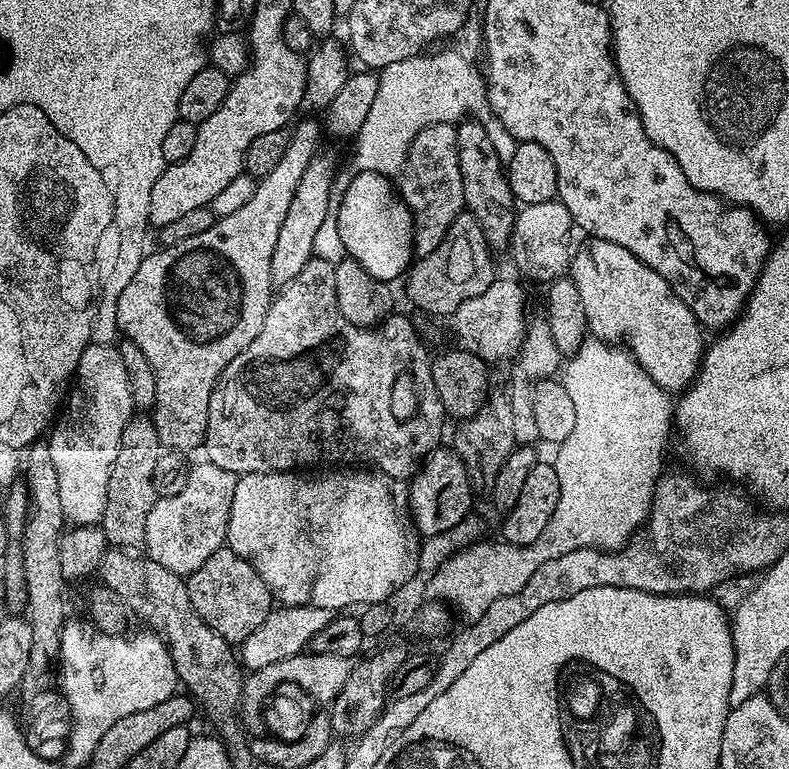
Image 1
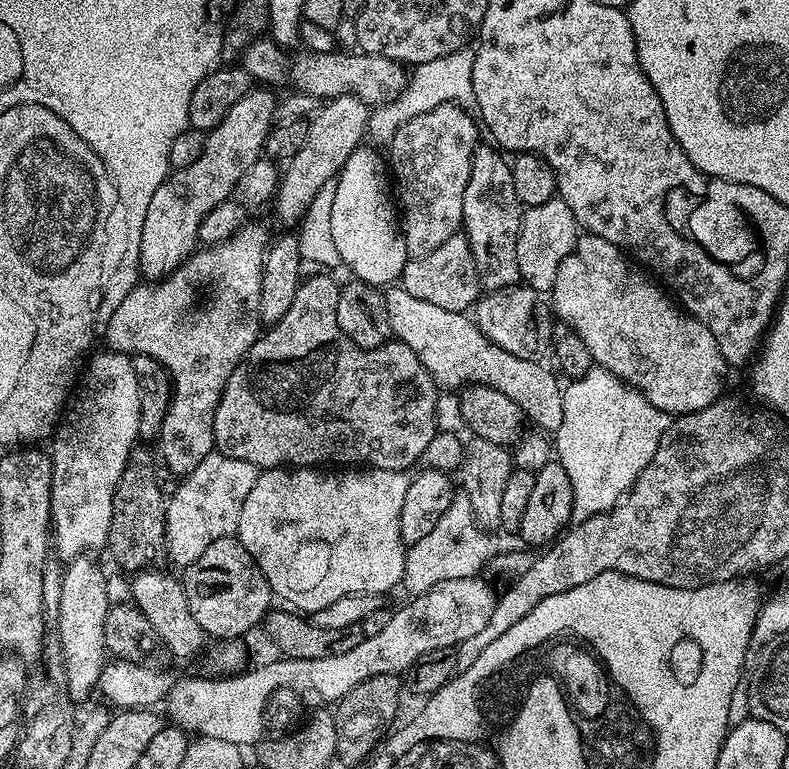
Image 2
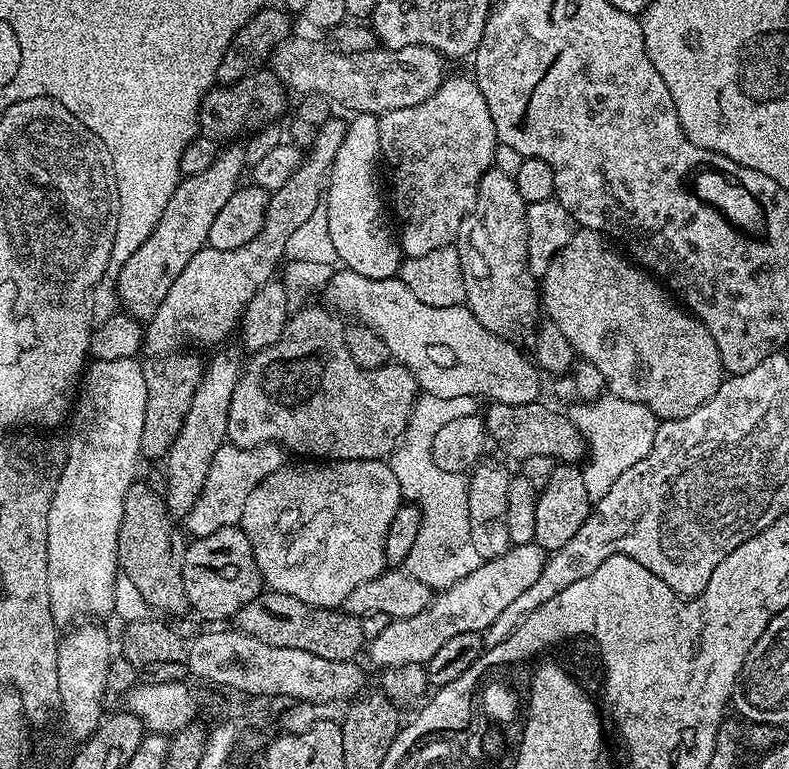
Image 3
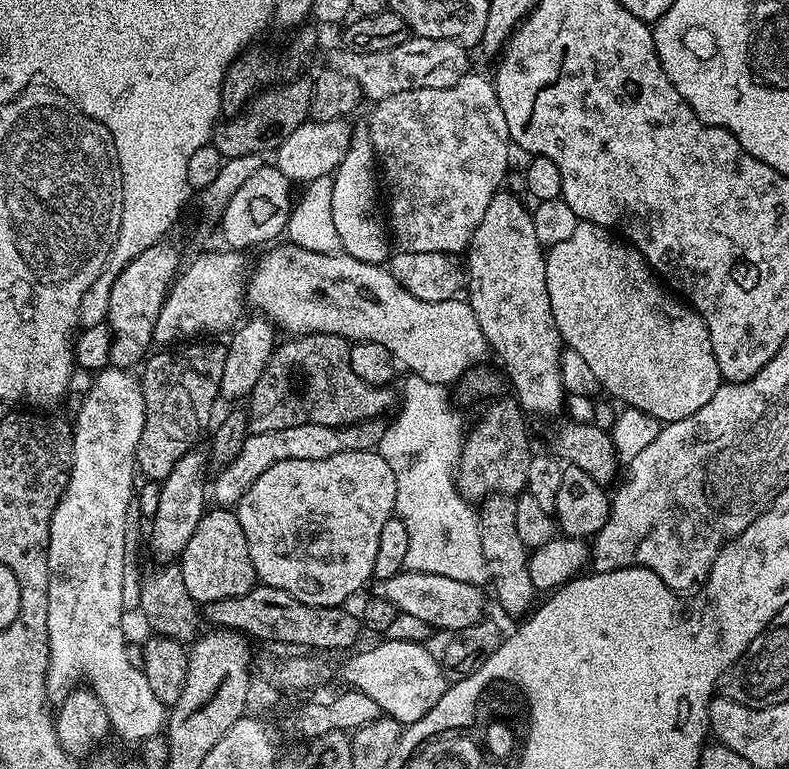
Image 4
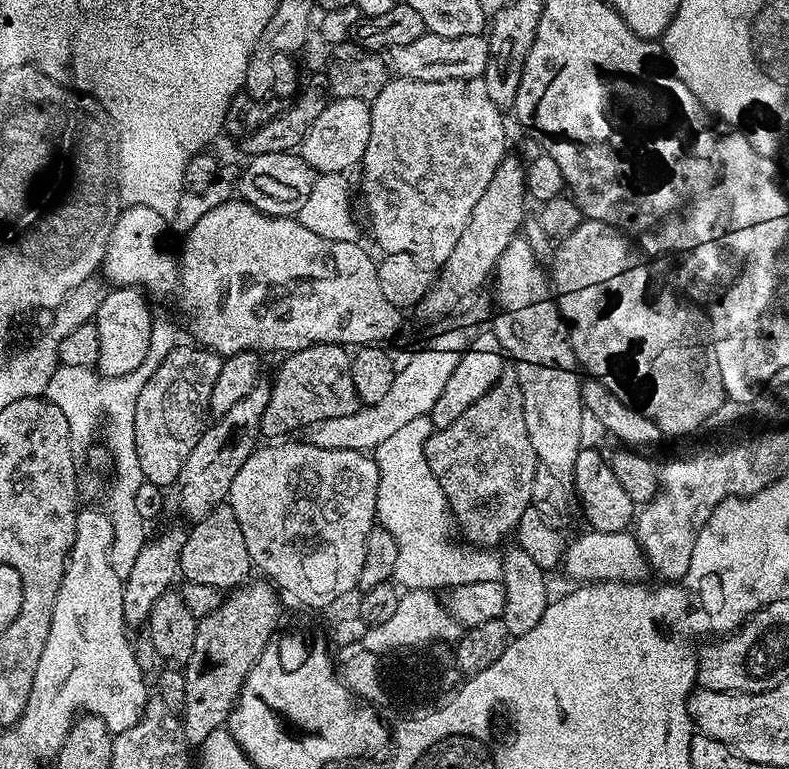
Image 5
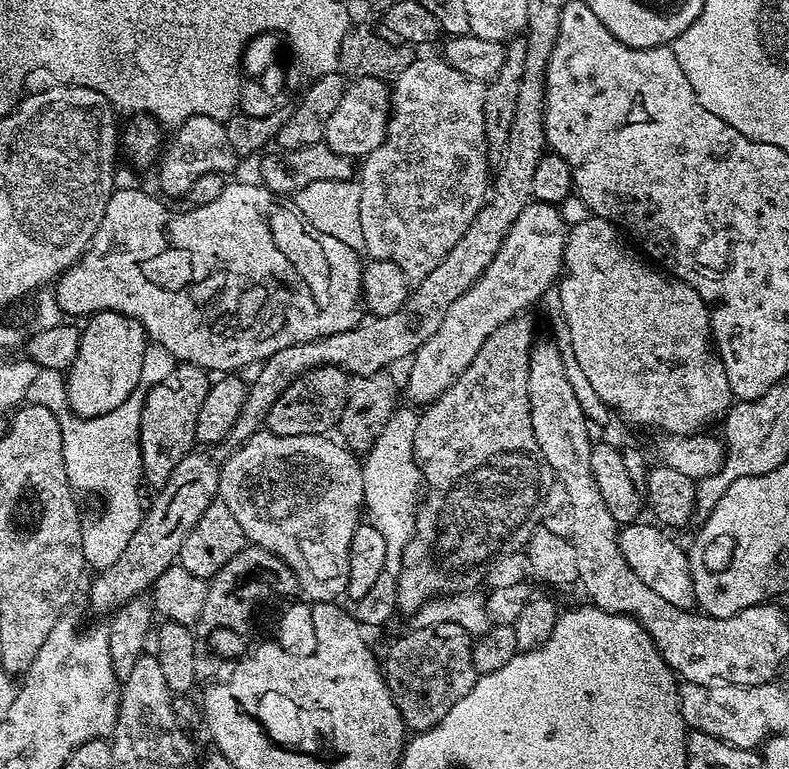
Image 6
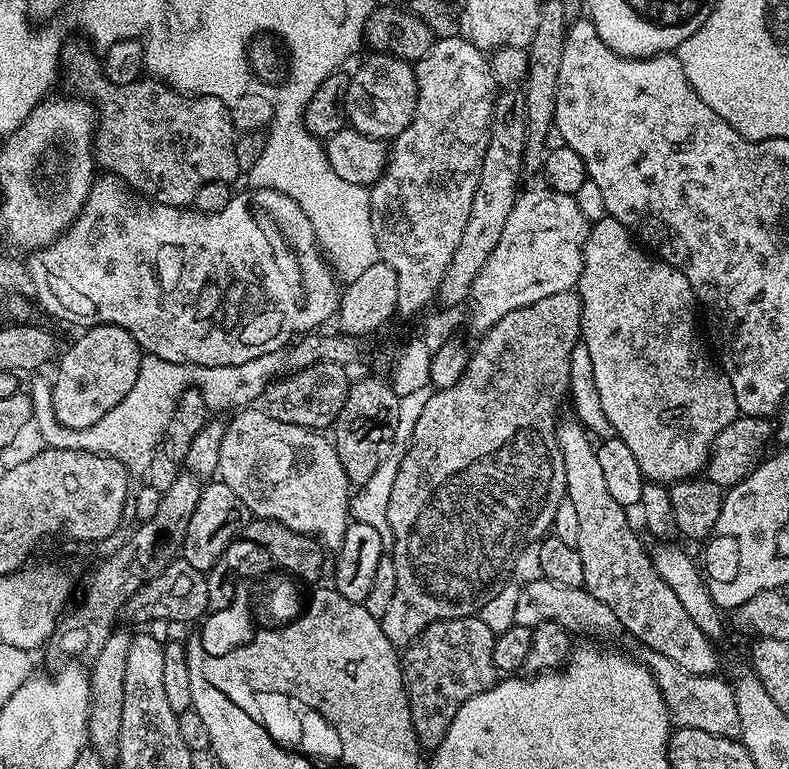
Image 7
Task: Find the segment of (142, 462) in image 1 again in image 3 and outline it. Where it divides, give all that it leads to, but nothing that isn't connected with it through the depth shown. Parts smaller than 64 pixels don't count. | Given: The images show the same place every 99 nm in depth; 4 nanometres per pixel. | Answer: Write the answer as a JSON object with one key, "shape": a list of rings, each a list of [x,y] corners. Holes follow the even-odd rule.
{"shape":[[[134,482],[126,494],[126,502],[122,502],[122,522],[118,526],[118,562],[123,579],[131,587],[137,588],[146,598],[149,609],[166,614],[182,614],[188,612],[190,605],[186,598],[186,586],[184,585],[184,550],[186,536],[183,531],[176,529],[177,521],[168,510],[167,499],[160,496],[148,484]]]}

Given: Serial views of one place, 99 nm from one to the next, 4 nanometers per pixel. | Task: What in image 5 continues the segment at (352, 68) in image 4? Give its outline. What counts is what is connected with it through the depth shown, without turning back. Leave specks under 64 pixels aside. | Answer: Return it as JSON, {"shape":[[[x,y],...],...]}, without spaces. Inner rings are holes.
{"shape":[[[425,34],[407,46],[387,49],[389,73],[402,80],[418,82],[446,82],[447,80],[479,80],[488,61],[488,41],[483,35],[466,38],[442,38]]]}

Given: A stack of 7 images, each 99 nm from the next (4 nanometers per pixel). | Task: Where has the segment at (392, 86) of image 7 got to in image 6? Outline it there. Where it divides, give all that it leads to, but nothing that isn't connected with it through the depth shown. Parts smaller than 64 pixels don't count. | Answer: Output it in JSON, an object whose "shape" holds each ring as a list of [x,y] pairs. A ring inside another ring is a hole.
{"shape":[[[361,76],[353,79],[345,87],[342,102],[338,102],[338,110],[330,114],[328,129],[324,132],[323,143],[340,155],[351,158],[369,156],[382,142],[388,133],[388,118],[392,111],[392,98],[387,83],[378,78]]]}

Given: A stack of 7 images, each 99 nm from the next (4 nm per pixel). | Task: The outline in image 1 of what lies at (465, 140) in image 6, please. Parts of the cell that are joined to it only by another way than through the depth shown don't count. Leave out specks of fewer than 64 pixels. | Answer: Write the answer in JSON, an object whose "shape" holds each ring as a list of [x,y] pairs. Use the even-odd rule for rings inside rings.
{"shape":[[[431,124],[426,126],[414,138],[408,151],[408,160],[404,164],[404,171],[398,180],[398,195],[404,205],[412,212],[412,250],[417,257],[434,254],[446,238],[446,230],[458,218],[458,214],[465,211],[464,191],[462,190],[462,170],[458,166],[458,138],[456,137],[456,124]]]}

